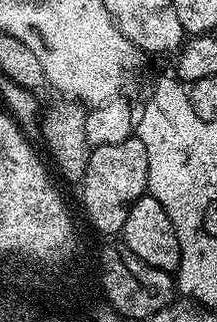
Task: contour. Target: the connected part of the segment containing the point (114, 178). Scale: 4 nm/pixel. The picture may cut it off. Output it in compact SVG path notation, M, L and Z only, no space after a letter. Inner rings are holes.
M139 139L94 145L81 181L83 208L87 211L92 226L99 232L122 233L125 218L129 218L133 202L140 200L147 192L148 178L149 158L145 154L145 146Z

